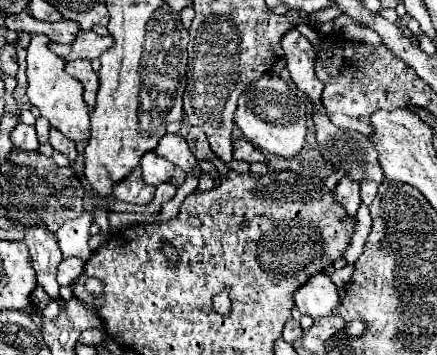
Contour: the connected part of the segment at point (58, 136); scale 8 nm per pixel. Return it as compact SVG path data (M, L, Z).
M50 129L50 145L56 149L56 151L60 151L60 153L64 153L72 163L78 159L78 151L76 151L76 145L74 145L74 141L70 141L68 137L64 137L58 129Z

